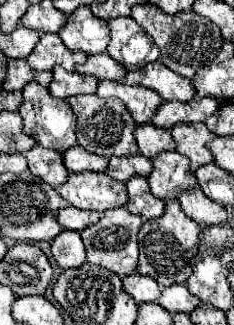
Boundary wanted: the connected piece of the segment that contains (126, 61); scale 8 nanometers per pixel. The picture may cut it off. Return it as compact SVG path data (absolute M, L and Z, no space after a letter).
M116 17L112 21L108 21L110 25L110 45L108 45L108 55L118 61L120 65L124 65L128 71L138 71L140 67L146 65L146 57L142 61L134 61L132 57L124 55L124 47L128 45L128 41L142 31L142 27L132 19L132 17Z

